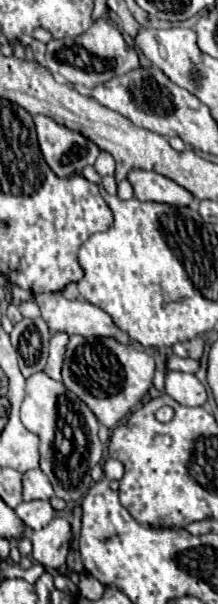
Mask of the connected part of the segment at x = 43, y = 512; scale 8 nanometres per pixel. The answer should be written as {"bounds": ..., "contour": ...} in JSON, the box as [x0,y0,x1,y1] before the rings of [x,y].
{"bounds":[16,500,54,530],"contour":[[[32,500],[32,502],[22,502],[16,508],[16,514],[30,530],[40,530],[54,518],[54,508],[50,506],[50,502]]]}

